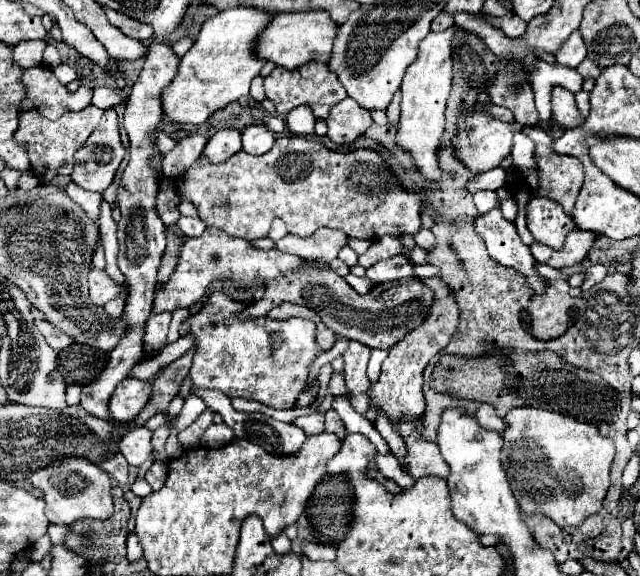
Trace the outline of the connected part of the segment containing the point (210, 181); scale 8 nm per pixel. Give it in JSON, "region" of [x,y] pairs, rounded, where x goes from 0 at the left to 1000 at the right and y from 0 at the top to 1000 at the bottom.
{"region":[[[436,238],[423,262],[408,273],[389,269],[383,262],[367,266],[352,283],[327,283],[320,276],[308,276],[292,300],[273,311],[280,339],[295,345],[311,380],[320,394],[339,394],[361,411],[402,418],[420,408],[423,384],[439,377],[448,387],[452,405],[467,411],[486,408],[498,394],[517,394],[542,405],[555,415],[586,418],[598,408],[652,408],[658,391],[658,339],[642,328],[630,328],[614,304],[611,290],[598,280],[595,266],[586,259],[555,259],[555,262],[520,262],[495,238]]]}

